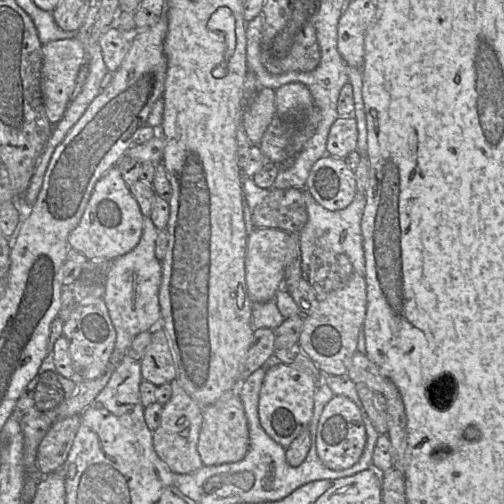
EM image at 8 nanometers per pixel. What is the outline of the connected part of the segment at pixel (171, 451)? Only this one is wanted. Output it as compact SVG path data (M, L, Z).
M172 381L172 396L163 405L161 422L153 432L153 447L168 468L178 474L189 474L203 466L197 444L203 421L203 407L193 400L177 381Z

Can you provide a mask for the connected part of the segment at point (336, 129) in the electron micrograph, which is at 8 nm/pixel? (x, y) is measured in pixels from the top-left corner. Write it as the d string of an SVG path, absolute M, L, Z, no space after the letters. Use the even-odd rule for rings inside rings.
M354 117L338 118L332 124L327 139L327 155L345 158L356 151L358 140L357 123Z

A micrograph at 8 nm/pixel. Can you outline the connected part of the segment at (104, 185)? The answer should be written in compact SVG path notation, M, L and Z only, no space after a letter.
M116 165L96 183L79 225L68 236L68 243L70 248L87 259L113 261L138 245L143 232L143 220L139 204Z

